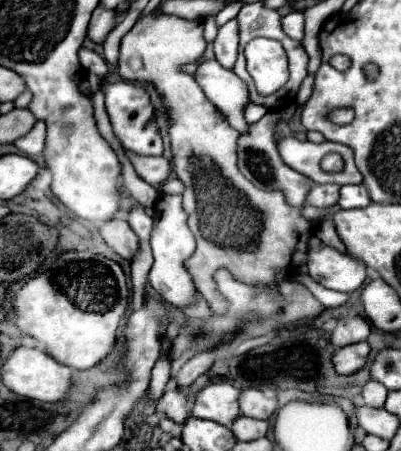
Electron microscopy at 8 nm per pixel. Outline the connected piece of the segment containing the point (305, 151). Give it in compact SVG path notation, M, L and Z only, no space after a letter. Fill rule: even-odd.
M287 136L277 142L277 150L287 166L305 174L315 184L345 186L345 184L359 184L359 180L363 178L353 162L353 150L349 150L349 146L341 146L339 142L325 140L321 144L313 144L309 140L297 140L293 136ZM327 152L339 152L343 156L345 170L341 174L327 174L319 168L319 162Z

